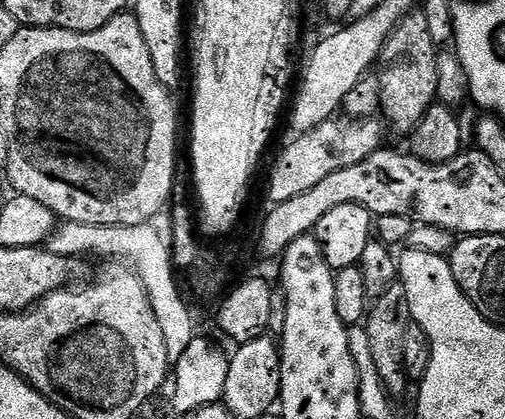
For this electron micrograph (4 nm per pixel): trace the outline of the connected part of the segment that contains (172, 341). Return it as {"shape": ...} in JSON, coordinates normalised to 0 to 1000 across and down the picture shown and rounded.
{"shape":[[[121,530],[103,556],[103,568],[91,582],[91,597],[109,609],[127,609],[135,618],[150,618],[158,609],[208,609],[214,623],[246,623],[246,616],[281,671],[291,695],[293,716],[313,771],[329,804],[335,869],[347,871],[352,857],[368,842],[376,814],[388,807],[380,752],[364,723],[345,654],[349,640],[341,628],[339,592],[331,573],[299,535],[281,539],[250,537],[162,537],[160,532]]]}

